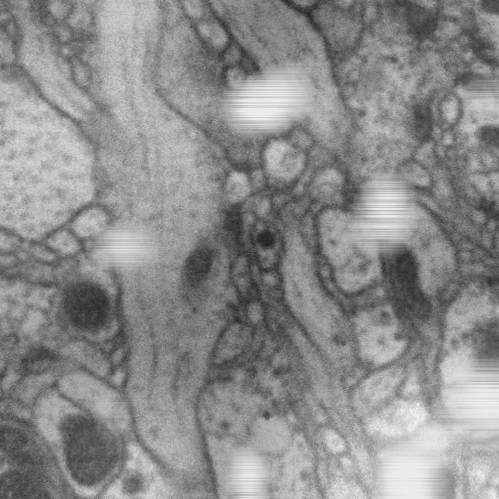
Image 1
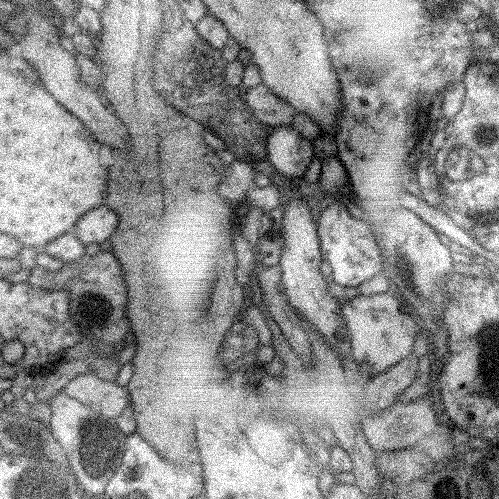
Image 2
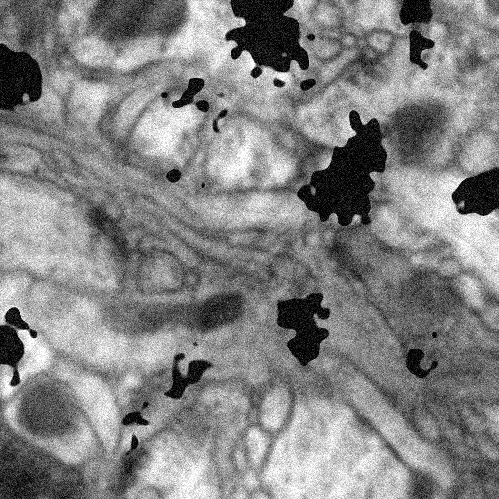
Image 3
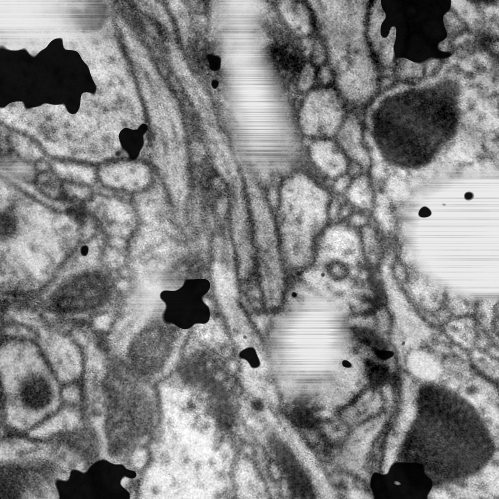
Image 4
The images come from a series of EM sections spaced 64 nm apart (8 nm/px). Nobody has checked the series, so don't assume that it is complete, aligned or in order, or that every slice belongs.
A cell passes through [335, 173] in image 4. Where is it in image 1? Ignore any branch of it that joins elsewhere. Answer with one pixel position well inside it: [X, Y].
[282, 164]

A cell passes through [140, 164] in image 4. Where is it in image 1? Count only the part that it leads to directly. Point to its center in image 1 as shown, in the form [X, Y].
[91, 222]

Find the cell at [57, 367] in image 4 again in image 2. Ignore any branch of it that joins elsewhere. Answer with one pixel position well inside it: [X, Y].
[106, 397]

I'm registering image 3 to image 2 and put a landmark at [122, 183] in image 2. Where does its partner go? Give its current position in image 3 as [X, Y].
[311, 378]

